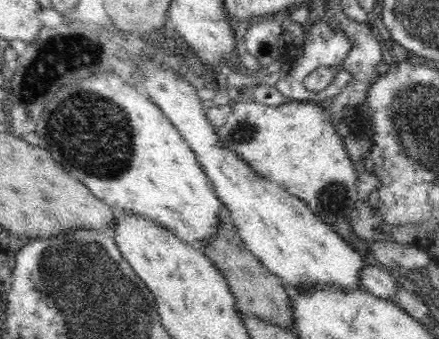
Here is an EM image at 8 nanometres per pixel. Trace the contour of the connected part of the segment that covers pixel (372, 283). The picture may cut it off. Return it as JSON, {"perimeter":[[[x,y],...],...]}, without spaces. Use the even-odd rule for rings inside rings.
{"perimeter":[[[363,266],[359,274],[359,289],[374,294],[378,298],[395,302],[395,292],[405,283],[403,279],[394,279],[382,266]]]}

